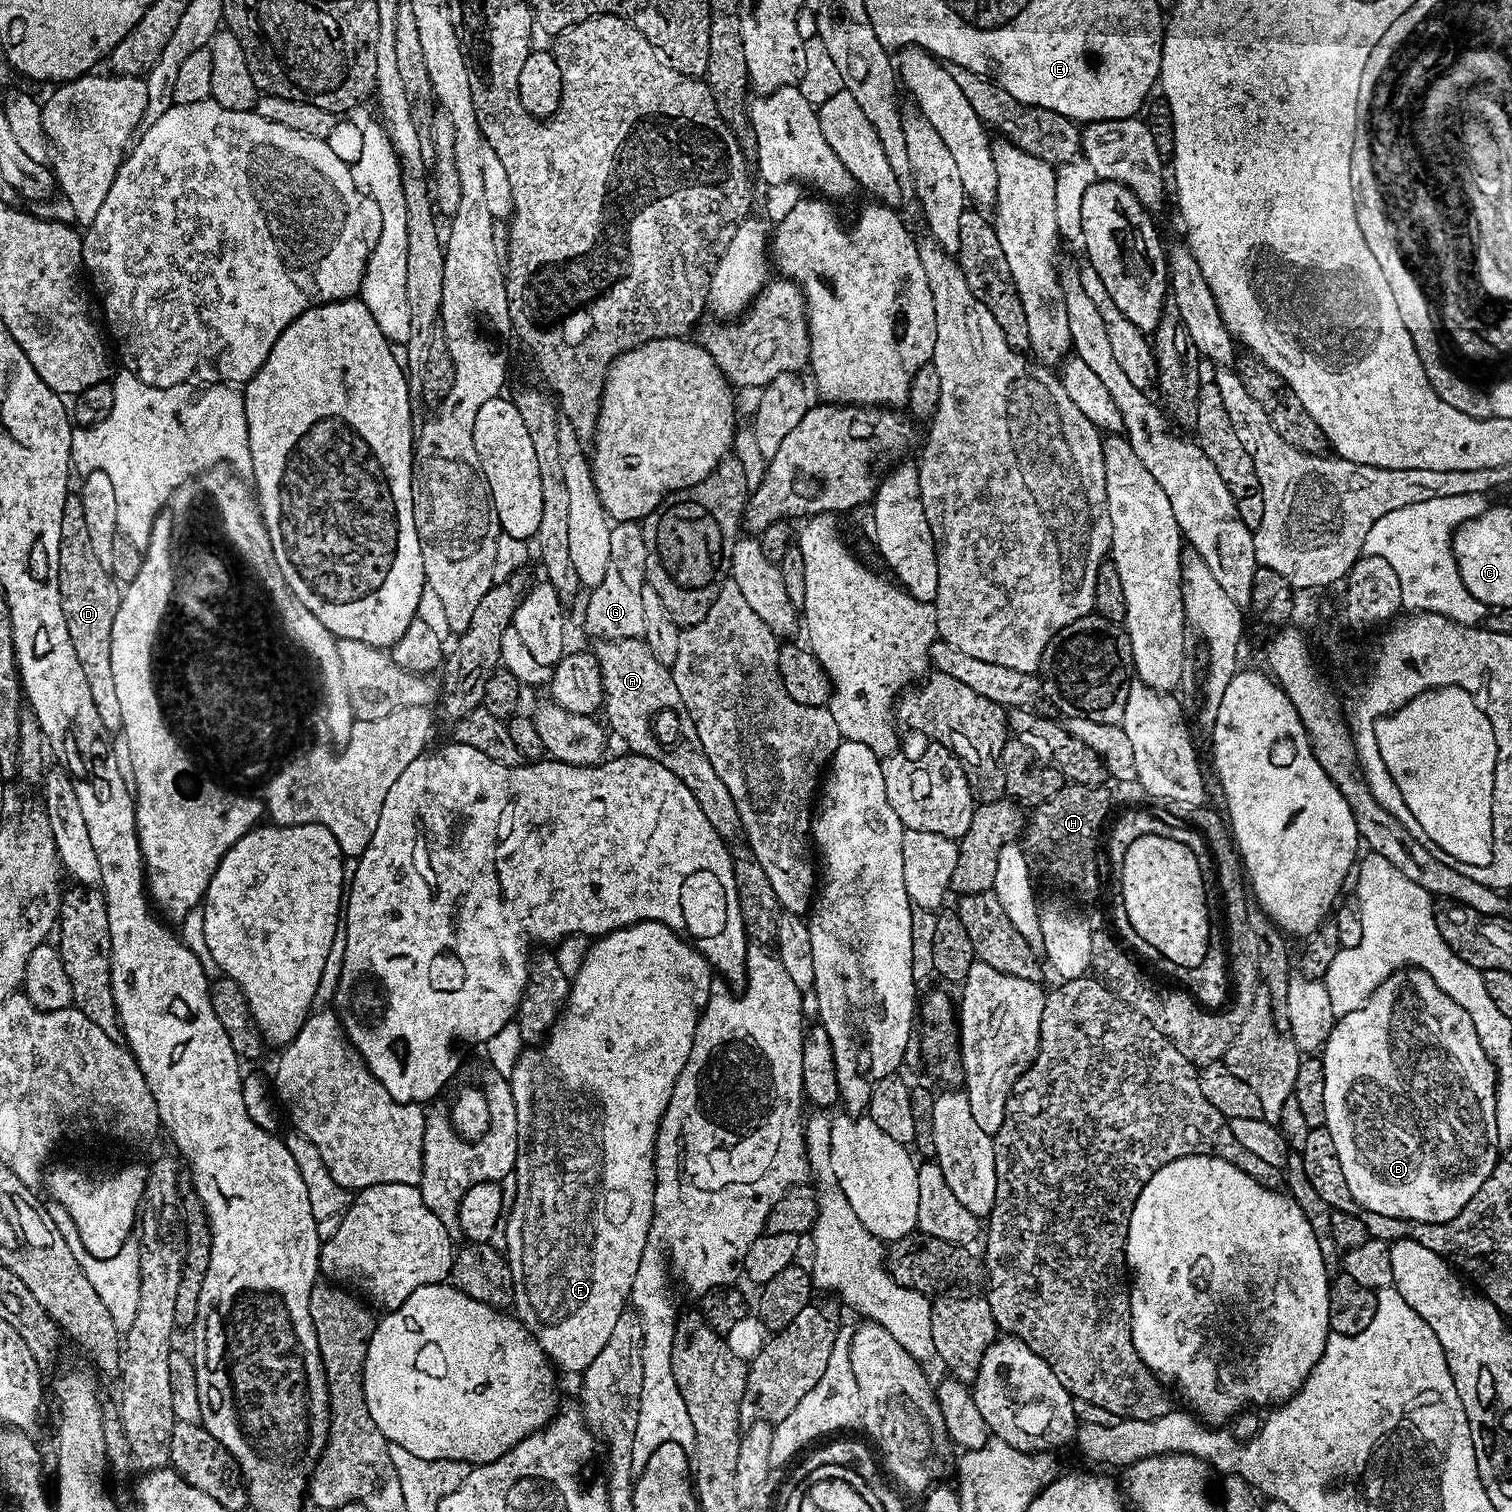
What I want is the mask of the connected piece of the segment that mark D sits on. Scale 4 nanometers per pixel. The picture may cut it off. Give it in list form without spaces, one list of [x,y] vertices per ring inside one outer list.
[[[69,494],[62,510],[58,562],[60,597],[66,614],[66,630],[70,630],[70,642],[74,642],[74,654],[78,654],[86,682],[90,682],[90,694],[94,697],[94,706],[98,706],[102,726],[109,733],[119,733],[122,729],[122,705],[118,702],[118,689],[114,686],[114,670],[110,670],[110,642],[122,588],[113,579],[110,569],[98,562],[98,554],[94,554],[86,526],[86,510],[82,510],[82,502],[76,494]]]

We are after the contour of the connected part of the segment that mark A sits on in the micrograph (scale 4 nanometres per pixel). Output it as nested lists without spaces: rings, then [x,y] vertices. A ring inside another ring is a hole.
[[[643,639],[634,640],[605,640],[597,643],[594,648],[594,655],[600,661],[600,673],[602,674],[602,682],[604,683],[604,703],[602,705],[603,715],[608,715],[607,727],[613,732],[616,731],[626,743],[629,744],[631,751],[638,756],[645,756],[654,762],[658,762],[662,766],[666,766],[666,770],[670,770],[679,778],[686,786],[686,790],[690,790],[690,794],[694,794],[694,798],[698,802],[698,806],[702,806],[702,814],[706,814],[706,822],[710,822],[710,826],[714,826],[714,830],[718,835],[725,838],[731,838],[735,832],[741,831],[740,819],[738,818],[738,810],[734,806],[734,802],[730,798],[730,790],[726,790],[726,782],[722,782],[722,778],[718,778],[718,773],[714,771],[714,766],[710,766],[710,758],[706,758],[706,750],[702,750],[702,742],[698,738],[698,730],[694,730],[694,722],[690,718],[690,714],[686,710],[686,706],[682,702],[682,694],[678,694],[678,686],[674,686],[674,678],[672,677],[672,669],[669,665],[658,662],[658,658],[654,658],[654,654],[650,654],[650,646],[644,644]]]

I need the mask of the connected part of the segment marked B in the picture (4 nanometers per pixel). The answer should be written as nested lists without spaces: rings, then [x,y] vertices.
[[[1411,966],[1392,972],[1386,982],[1372,991],[1370,998],[1358,1010],[1339,1017],[1322,1049],[1326,1074],[1326,1118],[1324,1127],[1334,1138],[1334,1150],[1338,1150],[1338,1162],[1342,1162],[1342,1174],[1346,1174],[1346,1186],[1354,1194],[1357,1205],[1365,1212],[1386,1214],[1390,1218],[1417,1220],[1431,1224],[1444,1223],[1458,1215],[1478,1194],[1482,1182],[1490,1178],[1498,1159],[1498,1126],[1496,1125],[1496,1078],[1486,1059],[1484,1043],[1476,1031],[1476,1020],[1467,1007],[1454,1002],[1420,968]]]

